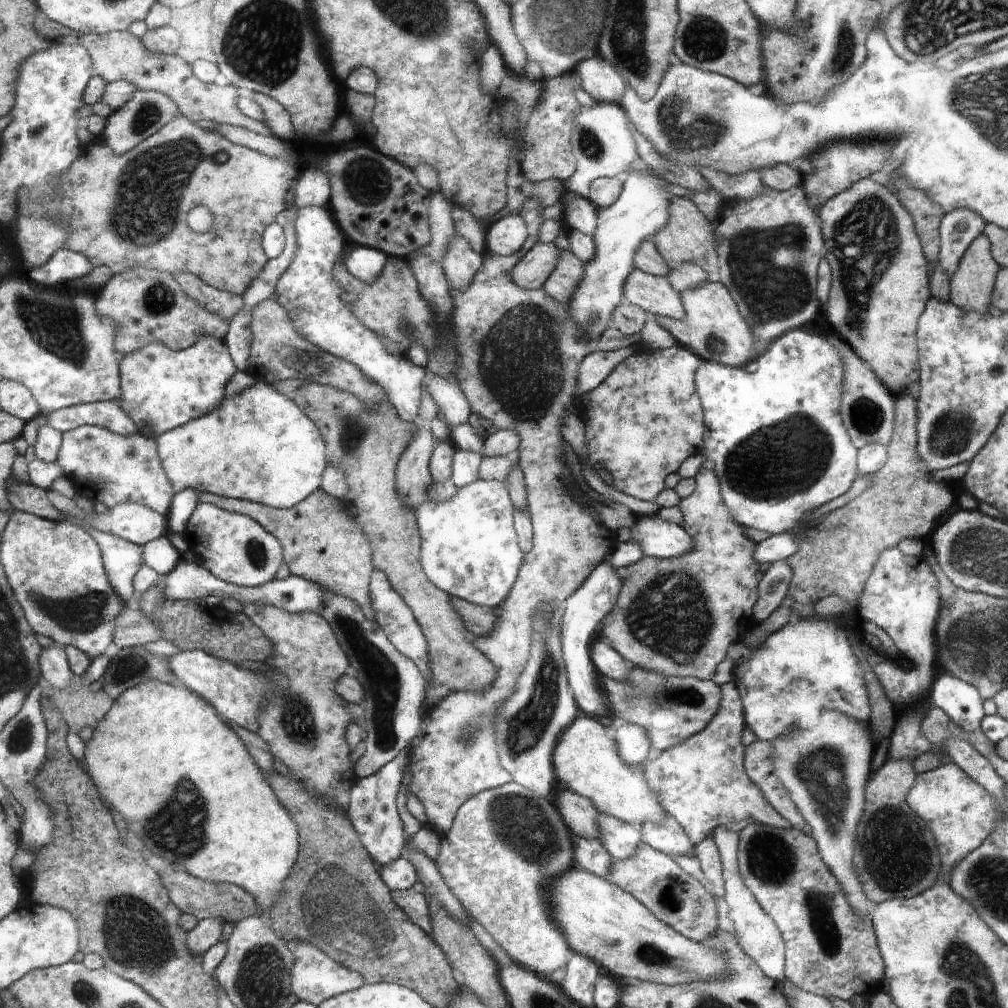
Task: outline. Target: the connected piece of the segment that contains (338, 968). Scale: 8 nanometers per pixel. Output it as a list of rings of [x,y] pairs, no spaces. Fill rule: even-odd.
[[[286,940],[284,942],[293,951],[293,991],[300,1001],[318,1006],[321,1002],[328,1001],[330,997],[358,990],[365,984],[361,974],[342,966],[317,946],[305,942],[291,943]]]

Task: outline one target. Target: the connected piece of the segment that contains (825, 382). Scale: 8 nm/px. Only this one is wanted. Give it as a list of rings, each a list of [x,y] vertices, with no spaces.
[[[804,329],[791,330],[784,336],[777,338],[764,354],[758,356],[751,369],[702,361],[696,372],[696,389],[704,407],[705,426],[707,428],[703,455],[705,458],[713,460],[713,469],[720,479],[721,493],[724,495],[725,505],[729,507],[737,523],[740,523],[743,527],[766,530],[766,532],[773,535],[790,532],[801,522],[806,522],[808,516],[816,508],[820,508],[822,504],[826,504],[834,498],[838,498],[840,494],[844,494],[850,488],[856,474],[859,474],[859,472],[856,470],[857,448],[852,444],[851,436],[848,434],[847,428],[844,428],[842,416],[840,416],[841,396],[845,388],[844,370],[842,354],[838,352],[837,348],[831,342],[828,342],[826,337],[808,336],[808,332],[804,332]]]

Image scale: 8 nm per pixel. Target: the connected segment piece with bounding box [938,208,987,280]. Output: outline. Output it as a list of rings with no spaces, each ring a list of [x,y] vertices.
[[[957,208],[947,212],[941,220],[939,267],[949,276],[957,270],[962,255],[974,237],[983,232],[987,222],[969,208]]]

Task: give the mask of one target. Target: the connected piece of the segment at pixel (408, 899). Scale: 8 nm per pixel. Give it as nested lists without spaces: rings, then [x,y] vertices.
[[[418,887],[393,890],[392,897],[416,926],[421,927],[427,935],[432,934],[433,925],[429,902]]]

